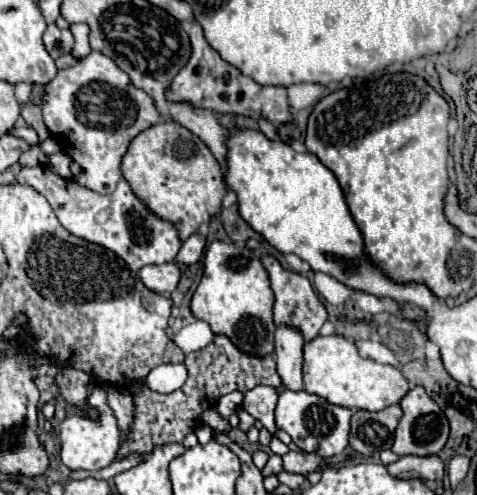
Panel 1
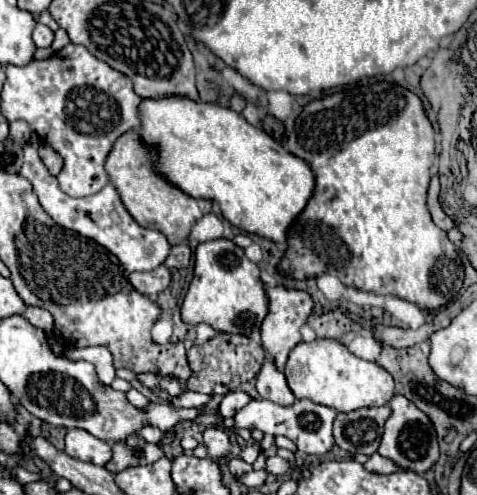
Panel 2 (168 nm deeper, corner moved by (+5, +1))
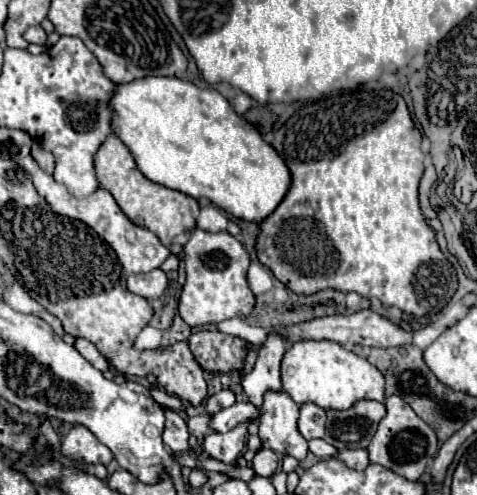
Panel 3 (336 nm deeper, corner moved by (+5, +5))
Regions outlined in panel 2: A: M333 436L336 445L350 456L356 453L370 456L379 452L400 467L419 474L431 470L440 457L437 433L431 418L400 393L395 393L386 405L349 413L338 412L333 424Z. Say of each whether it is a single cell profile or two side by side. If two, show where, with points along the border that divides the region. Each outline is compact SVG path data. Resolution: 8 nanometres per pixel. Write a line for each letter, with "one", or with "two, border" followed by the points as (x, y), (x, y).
A: two, border (388, 404), (391, 412), (384, 423), (377, 448), (378, 451)

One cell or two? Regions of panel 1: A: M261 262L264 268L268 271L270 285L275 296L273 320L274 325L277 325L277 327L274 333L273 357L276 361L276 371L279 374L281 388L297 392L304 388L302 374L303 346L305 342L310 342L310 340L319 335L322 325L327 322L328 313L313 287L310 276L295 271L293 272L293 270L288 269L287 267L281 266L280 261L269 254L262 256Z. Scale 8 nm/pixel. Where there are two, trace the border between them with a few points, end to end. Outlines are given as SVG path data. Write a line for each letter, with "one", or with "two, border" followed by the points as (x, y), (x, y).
A: two, border (277, 325), (289, 325), (297, 329), (305, 341)

